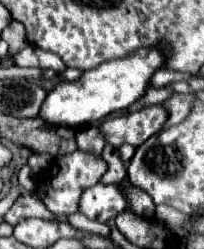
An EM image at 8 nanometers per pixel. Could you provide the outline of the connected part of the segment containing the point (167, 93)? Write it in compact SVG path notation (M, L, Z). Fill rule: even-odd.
M149 87L149 89L147 89L147 95L145 95L141 101L137 101L133 107L129 107L129 111L133 113L133 111L139 111L139 109L143 109L143 107L149 107L149 105L163 103L163 101L167 101L171 95L173 95L173 91L171 91L169 87L161 87L161 89Z

